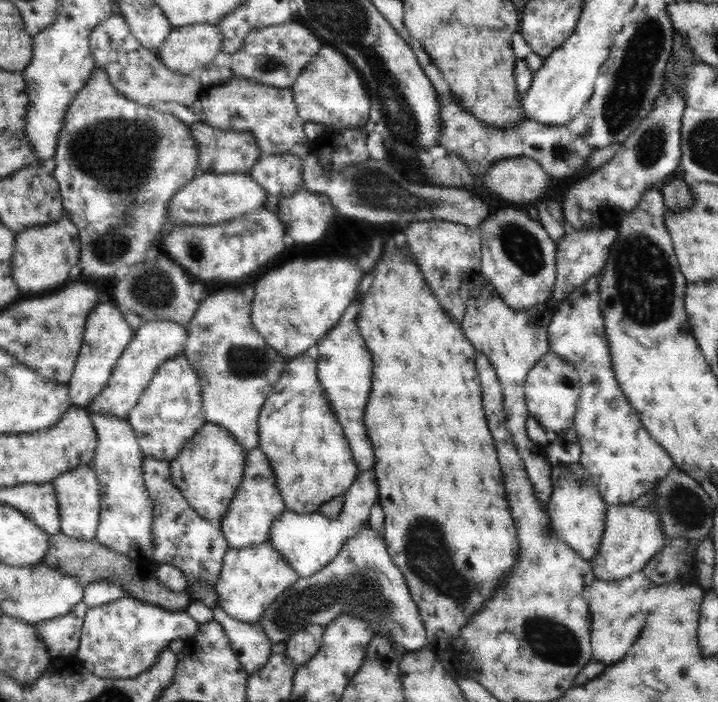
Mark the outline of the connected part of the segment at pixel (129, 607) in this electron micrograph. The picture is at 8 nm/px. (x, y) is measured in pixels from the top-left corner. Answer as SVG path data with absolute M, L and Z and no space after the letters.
M132 596L88 608L76 660L90 675L104 679L131 679L148 670L172 640L194 636L199 624L186 611L171 611Z

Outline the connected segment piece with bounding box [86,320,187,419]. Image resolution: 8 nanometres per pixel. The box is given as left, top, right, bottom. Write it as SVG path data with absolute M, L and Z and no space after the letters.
M170 320L143 321L140 327L133 332L132 340L124 350L123 357L116 362L106 386L94 396L86 409L92 410L94 414L102 414L102 416L112 414L112 416L126 419L130 410L138 404L138 399L158 367L183 353L186 337L186 329L179 323Z

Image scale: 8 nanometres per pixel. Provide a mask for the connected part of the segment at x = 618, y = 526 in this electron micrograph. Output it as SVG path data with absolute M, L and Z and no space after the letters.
M649 494L639 502L607 506L606 522L598 554L590 560L592 572L598 580L620 580L641 571L646 563L663 548L665 535L660 528L658 510L650 506L647 497Z

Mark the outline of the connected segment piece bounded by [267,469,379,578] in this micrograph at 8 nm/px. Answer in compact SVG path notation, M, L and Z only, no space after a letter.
M373 469L358 472L354 482L343 496L342 512L336 520L322 517L319 513L301 515L286 509L272 523L267 542L270 542L270 546L286 560L286 564L290 564L290 568L294 568L294 572L300 578L308 578L322 570L338 555L342 543L346 543L346 539L356 535L356 531L369 520L370 507L376 503L376 499L379 499L379 494Z

